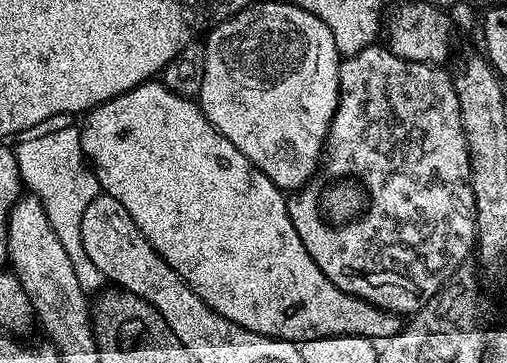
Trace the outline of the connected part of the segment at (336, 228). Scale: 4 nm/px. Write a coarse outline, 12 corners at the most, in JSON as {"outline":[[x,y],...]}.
{"outline":[[340,62],[287,198],[342,291],[417,313],[476,243],[449,70]]}

